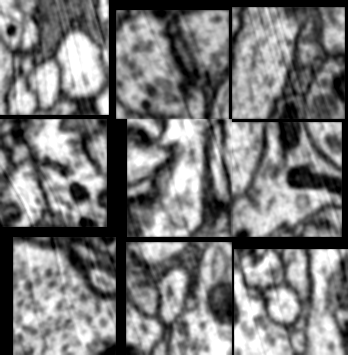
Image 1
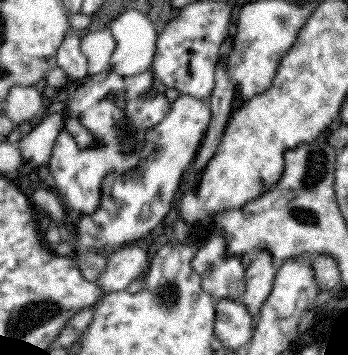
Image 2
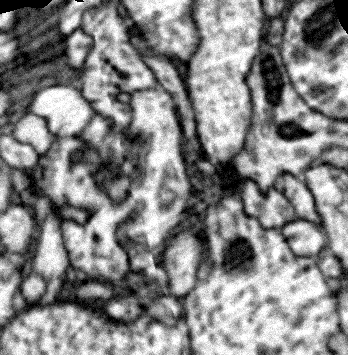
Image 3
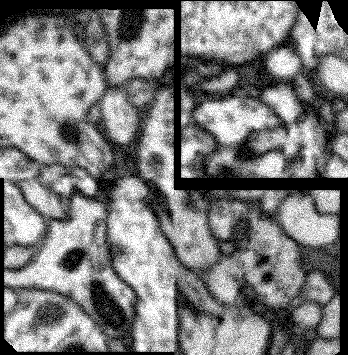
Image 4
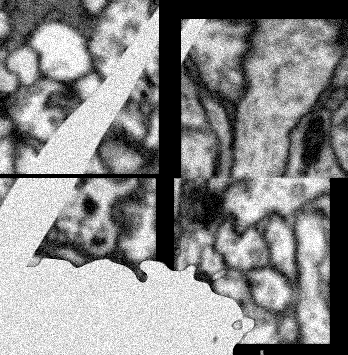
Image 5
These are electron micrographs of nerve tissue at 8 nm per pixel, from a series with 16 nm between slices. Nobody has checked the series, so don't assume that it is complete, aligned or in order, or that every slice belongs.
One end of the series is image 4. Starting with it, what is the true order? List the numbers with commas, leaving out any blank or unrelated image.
4, 2, 3, 5, 1

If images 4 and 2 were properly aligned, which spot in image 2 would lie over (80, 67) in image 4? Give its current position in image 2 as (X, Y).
(105, 324)

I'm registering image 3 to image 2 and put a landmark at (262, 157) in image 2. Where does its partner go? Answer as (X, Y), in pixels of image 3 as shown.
(230, 96)

